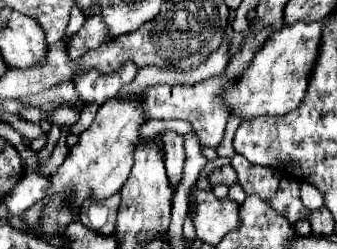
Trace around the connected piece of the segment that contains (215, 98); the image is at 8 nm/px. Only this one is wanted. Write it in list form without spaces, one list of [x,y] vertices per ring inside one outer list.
[[[260,27],[252,37],[248,37],[248,41],[244,41],[244,45],[236,51],[236,57],[232,57],[232,61],[228,63],[226,71],[218,77],[210,77],[202,83],[196,85],[152,85],[148,89],[144,89],[138,97],[138,101],[144,105],[144,113],[146,119],[184,119],[188,121],[196,135],[200,137],[200,145],[202,147],[218,147],[222,135],[224,135],[224,127],[226,121],[230,117],[228,113],[228,105],[222,99],[222,91],[236,81],[236,77],[240,77],[240,73],[250,65],[254,53],[260,49],[260,45],[264,45],[264,41],[272,35],[272,27]]]

